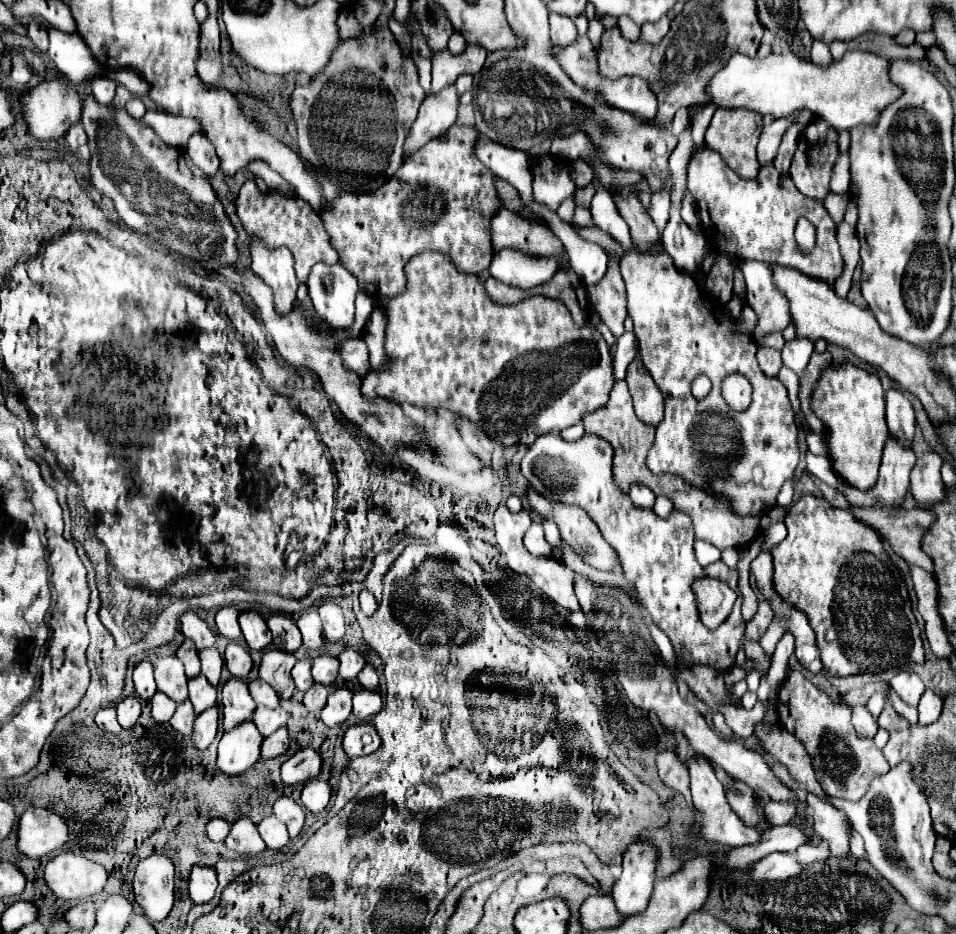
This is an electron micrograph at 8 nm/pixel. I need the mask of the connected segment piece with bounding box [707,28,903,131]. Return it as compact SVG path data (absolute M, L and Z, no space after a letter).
M798 28L789 32L781 55L769 55L765 59L749 59L739 53L733 55L709 81L707 93L711 103L721 109L743 107L761 115L769 113L775 119L807 109L821 117L829 127L849 131L857 125L875 125L883 109L903 95L903 89L889 77L889 59L867 51L849 51L841 61L819 67L793 52L791 45L797 32Z

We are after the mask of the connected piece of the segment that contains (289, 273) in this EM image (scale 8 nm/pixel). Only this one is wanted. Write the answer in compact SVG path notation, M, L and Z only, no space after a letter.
M263 243L251 245L251 269L273 289L273 303L279 315L289 315L295 303L297 277L293 269L293 255L285 247L267 251Z

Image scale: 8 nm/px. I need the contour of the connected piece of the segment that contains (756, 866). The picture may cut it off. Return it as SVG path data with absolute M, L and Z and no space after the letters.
M771 853L763 861L757 861L751 865L751 875L755 879L769 879L769 881L783 881L789 877L795 877L805 867L795 859L795 855L789 853Z

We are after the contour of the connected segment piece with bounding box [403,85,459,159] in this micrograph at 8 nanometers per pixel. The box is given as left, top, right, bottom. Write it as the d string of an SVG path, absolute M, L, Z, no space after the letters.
M455 85L445 87L437 95L427 95L419 109L419 117L411 125L411 131L405 139L403 157L405 159L411 157L425 143L443 135L447 131L447 127L451 127L451 123L455 123L457 107L459 107L459 97L457 97Z

